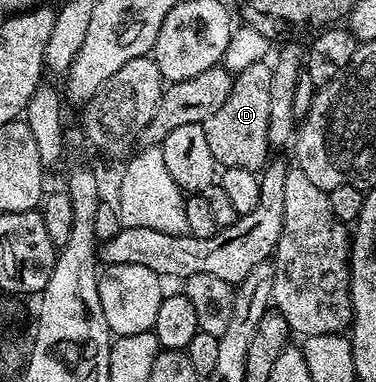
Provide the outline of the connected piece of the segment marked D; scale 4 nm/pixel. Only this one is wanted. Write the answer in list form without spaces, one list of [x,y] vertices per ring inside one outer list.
[[[264,61],[235,72],[230,93],[226,101],[222,101],[222,109],[218,109],[218,113],[214,113],[204,122],[210,153],[214,153],[221,168],[233,167],[259,172],[269,162],[271,76],[272,67]]]

